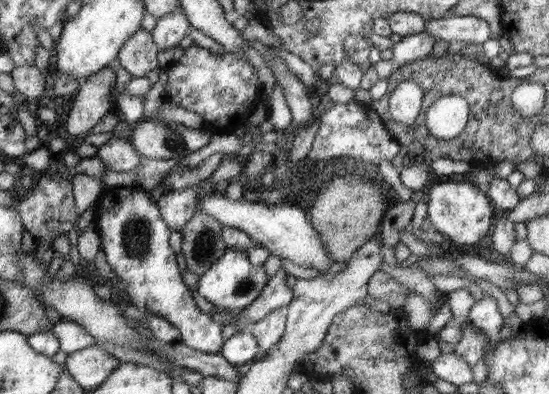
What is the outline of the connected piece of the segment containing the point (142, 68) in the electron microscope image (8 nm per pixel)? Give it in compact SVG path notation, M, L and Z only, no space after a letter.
M139 29L119 50L117 60L119 60L121 68L125 68L131 76L143 78L150 70L159 68L159 60L157 59L159 50L151 33L145 29Z

